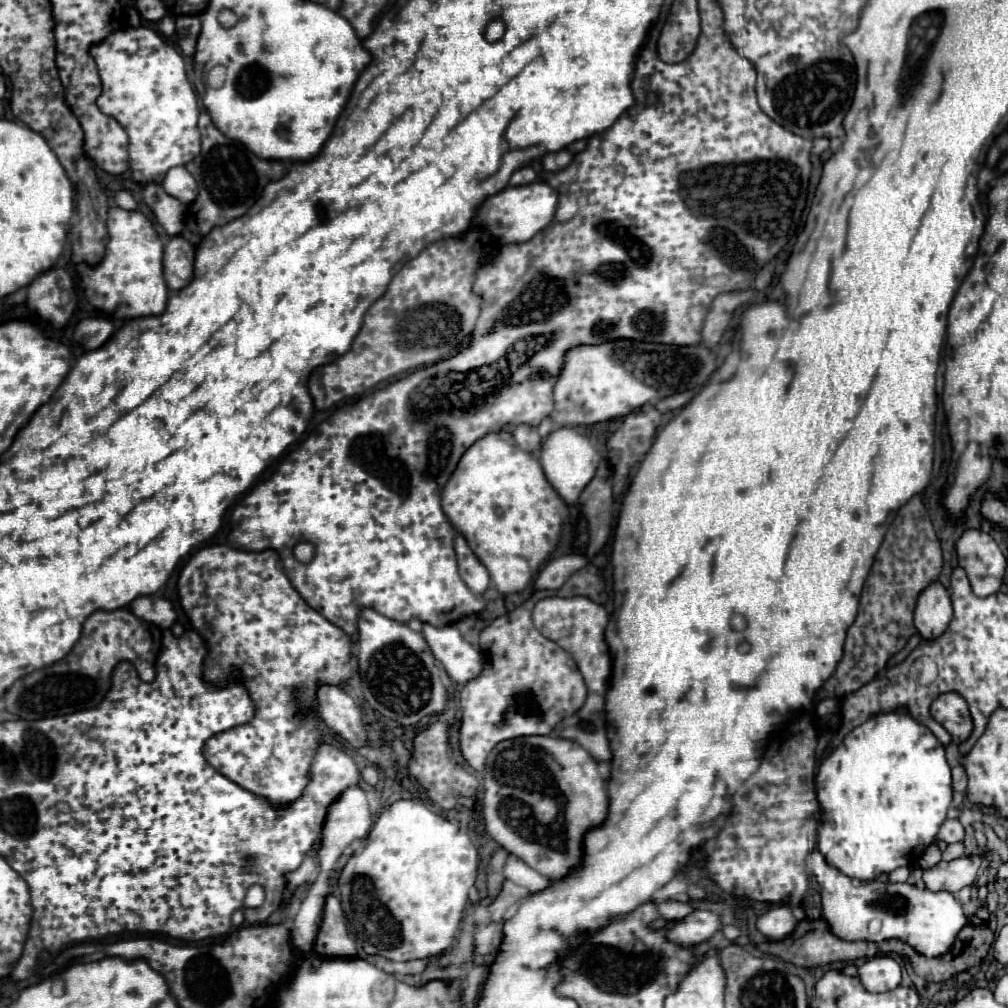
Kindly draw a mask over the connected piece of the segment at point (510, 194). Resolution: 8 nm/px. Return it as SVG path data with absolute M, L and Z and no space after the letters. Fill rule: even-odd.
M530 183L522 187L506 187L502 193L492 195L478 209L472 225L480 225L488 229L488 233L496 235L502 243L524 243L530 241L538 231L552 223L556 213L558 193L548 183Z

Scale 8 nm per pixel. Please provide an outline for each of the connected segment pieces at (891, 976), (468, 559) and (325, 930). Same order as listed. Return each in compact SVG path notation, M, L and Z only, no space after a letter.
M874 957L858 967L858 979L870 993L892 991L900 985L902 971L892 957Z
M458 533L454 537L454 551L456 551L456 561L460 565L460 577L462 581L474 591L474 593L484 593L490 585L490 575L486 567L476 559L472 549L468 547L466 539Z
M328 895L322 925L314 943L314 949L322 957L342 957L350 959L356 957L356 941L348 935L344 911L340 907L338 897Z

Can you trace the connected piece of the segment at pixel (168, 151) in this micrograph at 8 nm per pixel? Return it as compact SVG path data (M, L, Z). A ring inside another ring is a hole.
M138 27L108 35L90 53L102 79L102 95L96 103L128 133L130 169L138 183L160 183L168 169L198 157L198 99L174 47L166 45L152 29Z

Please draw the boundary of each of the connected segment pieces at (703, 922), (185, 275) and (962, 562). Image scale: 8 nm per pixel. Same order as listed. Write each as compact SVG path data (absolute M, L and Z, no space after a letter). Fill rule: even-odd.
M692 911L666 929L666 939L674 945L692 949L694 945L708 941L720 927L720 919L712 911Z
M174 237L164 247L164 277L170 291L180 291L188 281L192 281L194 273L194 255L196 247L184 237Z
M966 529L956 543L956 551L958 565L968 573L972 591L978 597L988 597L1000 589L1006 571L1006 557L990 535Z

